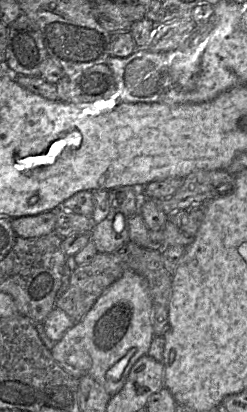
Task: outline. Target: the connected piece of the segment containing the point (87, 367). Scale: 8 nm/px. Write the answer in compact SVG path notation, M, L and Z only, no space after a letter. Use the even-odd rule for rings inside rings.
M126 271L50 351L55 361L74 378L90 376L112 396L123 388L135 362L148 353L154 336L147 281L133 271Z

